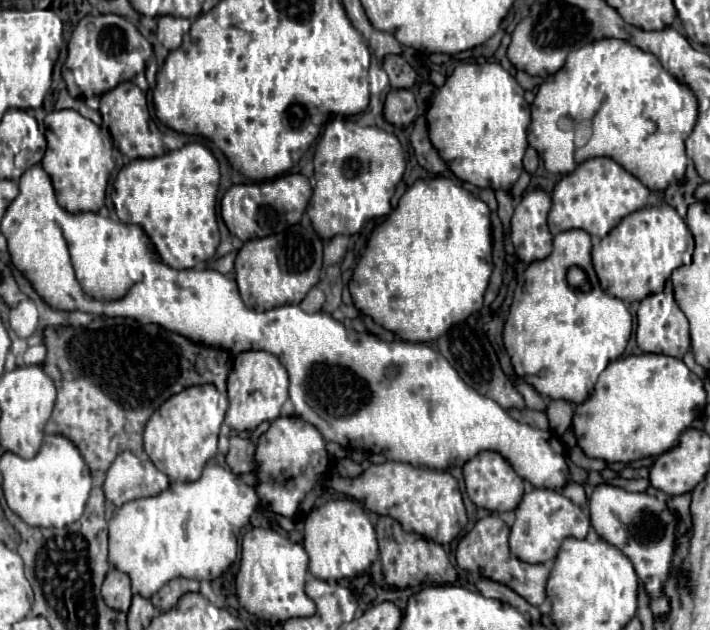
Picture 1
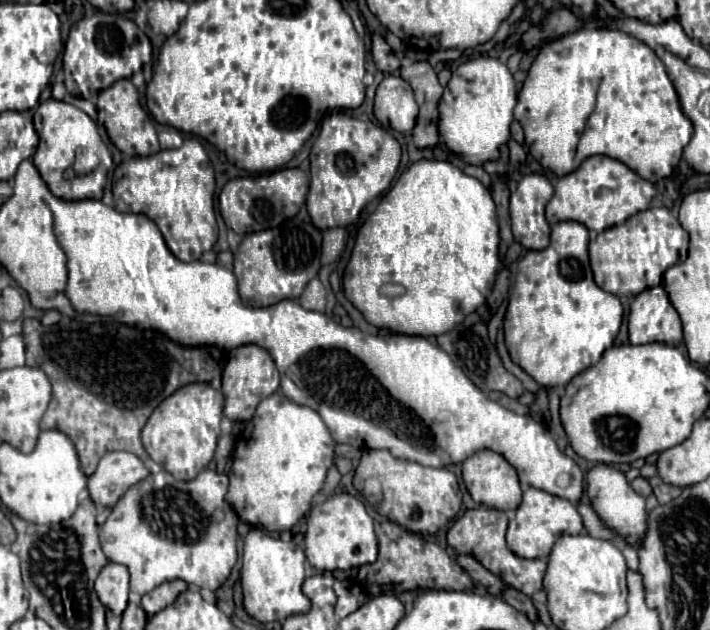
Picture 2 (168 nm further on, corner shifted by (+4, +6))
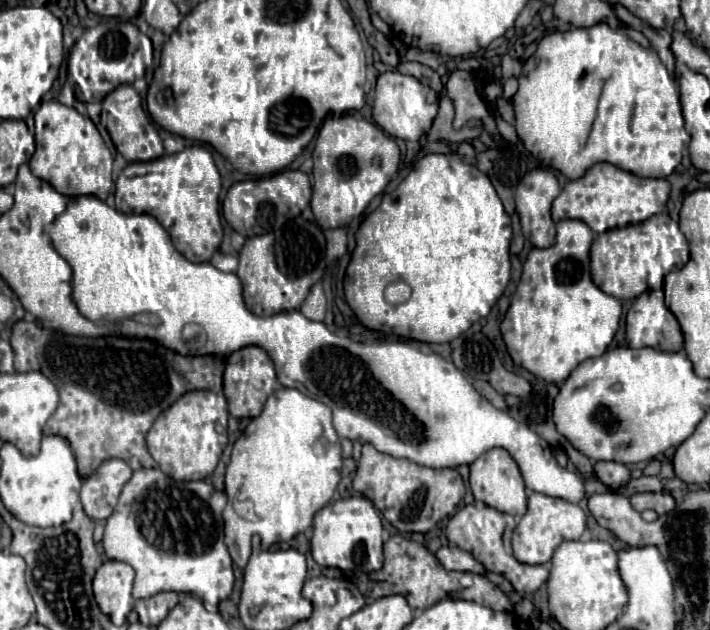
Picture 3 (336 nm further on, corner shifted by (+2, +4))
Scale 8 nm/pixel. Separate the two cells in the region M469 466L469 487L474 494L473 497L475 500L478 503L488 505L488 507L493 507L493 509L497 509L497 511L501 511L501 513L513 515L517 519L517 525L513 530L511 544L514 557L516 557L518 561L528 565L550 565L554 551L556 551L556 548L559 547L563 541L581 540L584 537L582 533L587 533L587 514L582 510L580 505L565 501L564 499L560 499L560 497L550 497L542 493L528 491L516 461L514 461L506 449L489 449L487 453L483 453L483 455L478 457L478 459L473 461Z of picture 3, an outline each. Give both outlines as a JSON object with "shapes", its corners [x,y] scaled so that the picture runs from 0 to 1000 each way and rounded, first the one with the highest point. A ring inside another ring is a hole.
{"shapes":[[[[689,713],[661,740],[661,773],[673,798],[694,805],[706,814],[723,817],[727,824],[738,819],[742,811],[744,778],[727,732],[713,713]]],[[[744,779],[742,811],[735,822],[728,824],[728,833],[720,854],[724,884],[744,897],[775,897],[780,875],[793,859],[821,856],[823,849],[820,846],[827,846],[828,843],[825,817],[815,800],[796,795],[789,789],[775,789],[763,783]]]]}

